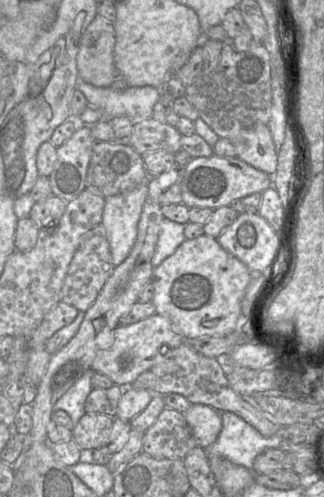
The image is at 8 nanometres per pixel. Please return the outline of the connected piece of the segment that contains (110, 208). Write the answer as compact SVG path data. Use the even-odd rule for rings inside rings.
M148 185L105 198L101 225L104 226L115 266L130 254L138 234L138 222L148 197Z

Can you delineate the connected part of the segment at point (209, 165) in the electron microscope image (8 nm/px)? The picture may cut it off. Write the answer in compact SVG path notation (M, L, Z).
M212 155L193 158L184 171L181 184L182 204L188 208L216 209L229 206L235 199L243 199L254 193L262 193L271 186L272 176L252 167L238 157L223 158Z

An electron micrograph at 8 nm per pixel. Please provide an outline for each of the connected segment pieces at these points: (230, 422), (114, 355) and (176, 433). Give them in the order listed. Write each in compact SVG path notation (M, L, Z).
M229 411L221 412L221 416L222 416L223 426L222 426L222 430L221 430L216 442L210 446L204 448L208 454L208 459L209 459L209 456L219 456L219 457L226 458L235 464L244 466L254 476L254 481L255 481L256 475L261 475L261 474L256 474L256 472L253 468L254 460L255 460L256 456L259 455L261 452L263 452L265 449L280 447L281 429L276 434L274 434L270 437L265 437L258 430L256 430L253 426L251 426L249 423L247 423L244 419L242 419L240 416L238 416L232 412L229 412Z
M160 314L154 315L130 325L119 325L114 330L113 344L104 350L99 350L91 369L109 377L115 385L128 388L139 375L150 370L159 362L162 346L170 349L179 347L185 339L174 331L171 321Z
M165 408L144 433L142 452L156 459L184 459L194 447L184 413Z

